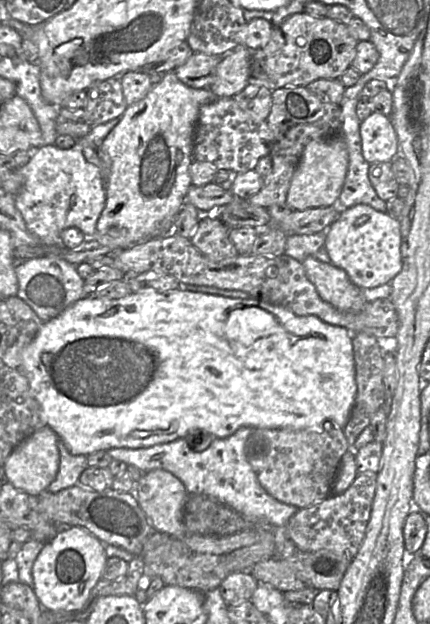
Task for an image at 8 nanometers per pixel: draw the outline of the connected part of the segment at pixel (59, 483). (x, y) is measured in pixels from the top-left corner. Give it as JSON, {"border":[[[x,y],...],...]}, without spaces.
{"border":[[[57,436],[59,451],[59,469],[55,479],[48,486],[51,493],[60,492],[78,484],[81,473],[88,467],[87,456],[72,455],[67,450],[63,440]]]}

